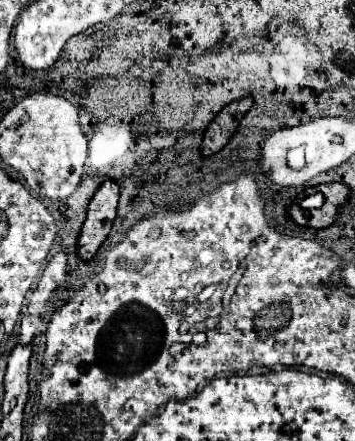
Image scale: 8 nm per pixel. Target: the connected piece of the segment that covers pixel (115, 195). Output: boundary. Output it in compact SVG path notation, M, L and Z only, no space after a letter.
M105 181L99 187L99 191L93 195L87 211L87 221L83 223L83 229L77 241L79 245L77 255L83 261L93 259L101 243L107 239L117 215L117 201L119 201L119 187L113 181Z

